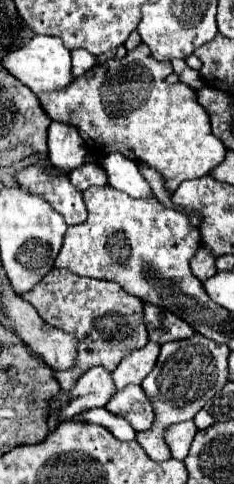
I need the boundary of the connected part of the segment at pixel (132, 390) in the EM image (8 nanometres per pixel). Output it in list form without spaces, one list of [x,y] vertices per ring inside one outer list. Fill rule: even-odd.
[[[127,386],[119,394],[115,394],[105,408],[117,416],[123,416],[137,432],[149,430],[155,420],[151,400],[145,396],[141,386]]]

